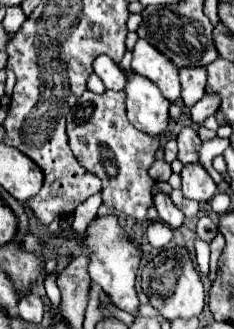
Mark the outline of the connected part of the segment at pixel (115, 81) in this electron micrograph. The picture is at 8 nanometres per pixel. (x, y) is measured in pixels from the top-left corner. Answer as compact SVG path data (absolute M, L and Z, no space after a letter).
M98 56L94 60L94 72L100 76L100 80L108 90L116 90L116 92L124 90L124 82L126 82L124 72L118 68L118 64L112 58Z

